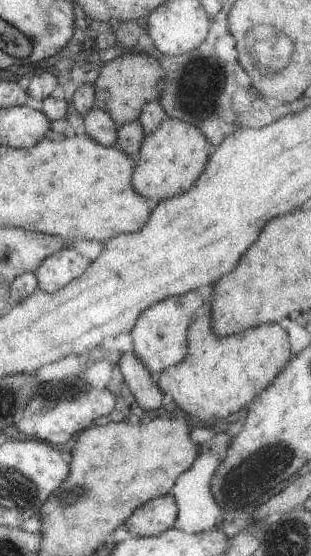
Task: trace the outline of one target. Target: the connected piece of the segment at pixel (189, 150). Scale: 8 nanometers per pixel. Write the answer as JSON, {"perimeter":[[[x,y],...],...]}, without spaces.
{"perimeter":[[[166,117],[154,131],[146,135],[137,120],[123,124],[116,131],[114,146],[125,155],[133,157],[136,161],[131,173],[131,188],[133,191],[146,199],[156,197],[159,201],[189,189],[204,170],[210,153],[209,141],[204,138],[200,129],[188,123],[188,118],[175,119]]]}

